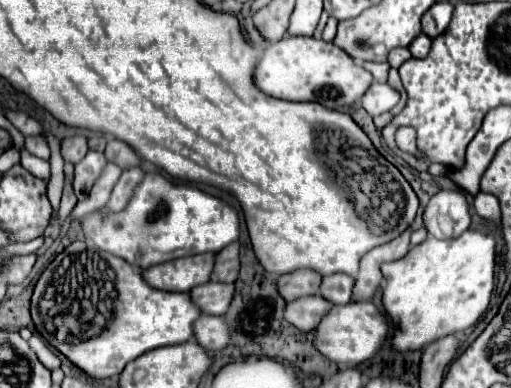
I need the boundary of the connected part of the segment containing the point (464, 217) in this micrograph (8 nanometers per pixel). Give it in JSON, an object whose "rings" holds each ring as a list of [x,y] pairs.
{"rings":[[[460,188],[440,190],[424,208],[424,224],[436,238],[456,238],[470,226],[466,196]]]}

